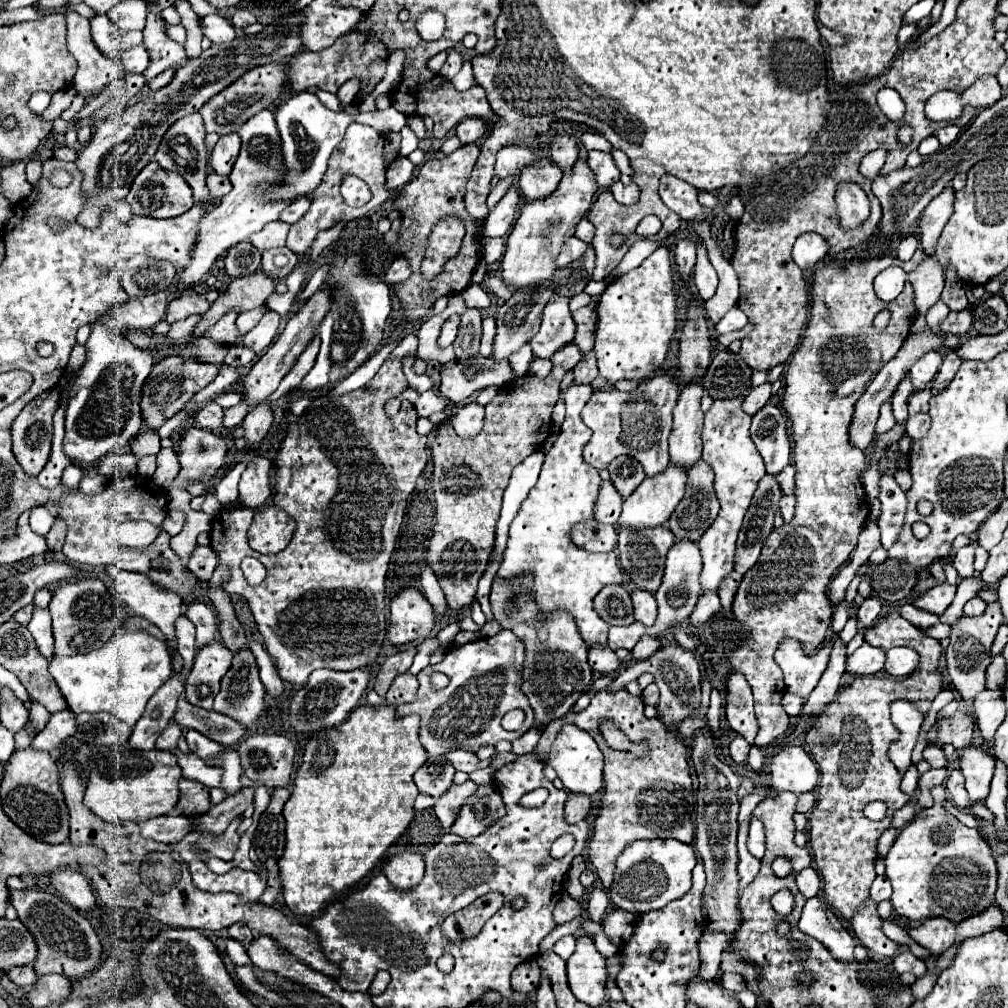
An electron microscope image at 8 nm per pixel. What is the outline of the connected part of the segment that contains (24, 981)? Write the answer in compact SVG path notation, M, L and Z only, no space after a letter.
M27 964L27 966L19 966L19 968L11 968L11 970L9 970L9 978L11 978L15 984L23 986L23 988L31 988L31 986L37 982L39 976L33 972L33 966Z

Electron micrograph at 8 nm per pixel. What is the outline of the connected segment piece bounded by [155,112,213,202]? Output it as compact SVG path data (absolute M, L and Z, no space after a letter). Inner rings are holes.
M199 112L187 114L185 118L179 118L173 126L169 126L169 130L165 132L165 138L161 140L161 146L157 148L155 160L165 168L165 170L173 170L177 174L181 174L187 184L193 188L193 196L199 202L211 202L211 194L205 188L205 178L207 178L207 150L203 144L205 138L205 126L203 126L203 118Z

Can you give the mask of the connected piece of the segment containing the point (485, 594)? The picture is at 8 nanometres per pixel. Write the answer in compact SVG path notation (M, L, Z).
M501 556L497 562L493 562L491 566L487 566L487 572L481 576L479 580L479 590L477 590L477 600L481 602L481 608L483 608L483 614L487 618L487 622L493 620L493 612L489 608L489 592L491 592L491 584L493 584L493 576L495 572L499 570L499 564L501 564Z

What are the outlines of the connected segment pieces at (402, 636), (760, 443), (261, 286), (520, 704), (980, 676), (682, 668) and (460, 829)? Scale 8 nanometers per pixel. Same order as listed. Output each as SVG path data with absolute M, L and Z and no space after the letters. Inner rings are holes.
M419 590L401 592L391 600L391 616L387 638L391 644L401 646L407 642L421 642L429 638L435 616L433 606Z
M769 402L753 416L751 440L761 452L769 474L777 474L789 464L791 438L787 434L787 420L777 404Z
M261 272L235 278L227 286L227 290L223 290L219 294L219 298L215 300L215 304L202 315L201 320L196 326L196 333L194 335L196 337L201 336L223 314L227 314L229 310L247 312L247 310L261 308L265 304L265 300L273 294L273 290L275 290L275 282L269 276L261 274Z
M501 630L497 636L481 638L481 644L465 644L455 646L447 650L443 662L423 668L419 678L419 692L417 700L411 704L397 706L397 716L405 714L419 714L421 716L421 728L419 728L419 740L423 748L429 752L429 756L441 756L449 750L471 750L477 752L481 746L495 746L501 740L517 740L521 738L533 724L535 714L529 706L529 700L521 692L521 670L525 660L525 646L521 638L517 638L511 630ZM433 670L439 670L449 676L449 686L441 692L435 692L431 688L429 676ZM521 708L525 710L527 718L521 730L507 732L501 726L501 718L505 712Z
M995 602L995 604L989 604L987 610L981 616L975 616L975 618L965 616L957 624L953 624L953 630L951 630L951 636L949 636L951 644L945 650L947 672L951 676L951 684L961 694L961 698L963 698L963 702L969 710L973 710L975 696L987 688L985 686L985 680L987 680L985 672L987 672L987 666L991 664L991 644L993 644L995 634L997 634L999 626L1003 622L1005 620L1003 620L999 602Z
M677 642L667 644L663 648L659 648L651 658L641 660L637 664L633 664L626 670L621 672L615 684L615 680L607 687L608 691L616 693L626 688L629 682L637 680L643 672L651 672L655 676L655 682L661 690L661 700L657 704L657 718L665 724L681 724L683 720L687 720L691 716L691 712L695 712L697 708L701 708L701 674L699 674L699 664L695 660L695 656L687 650L683 650Z
M479 786L473 796L465 800L457 822L453 824L453 834L461 838L473 838L493 826L505 816L505 804L495 786Z

